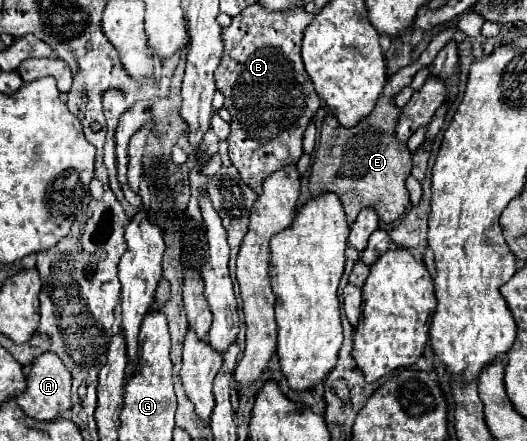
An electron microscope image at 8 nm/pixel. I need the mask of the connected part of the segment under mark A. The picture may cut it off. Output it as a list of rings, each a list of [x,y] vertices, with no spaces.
[[[42,353],[30,365],[30,373],[26,377],[26,389],[24,393],[16,395],[16,403],[24,409],[24,413],[28,413],[28,417],[48,421],[70,409],[70,385],[72,377],[68,369],[64,369],[60,357],[56,357],[56,353]]]

